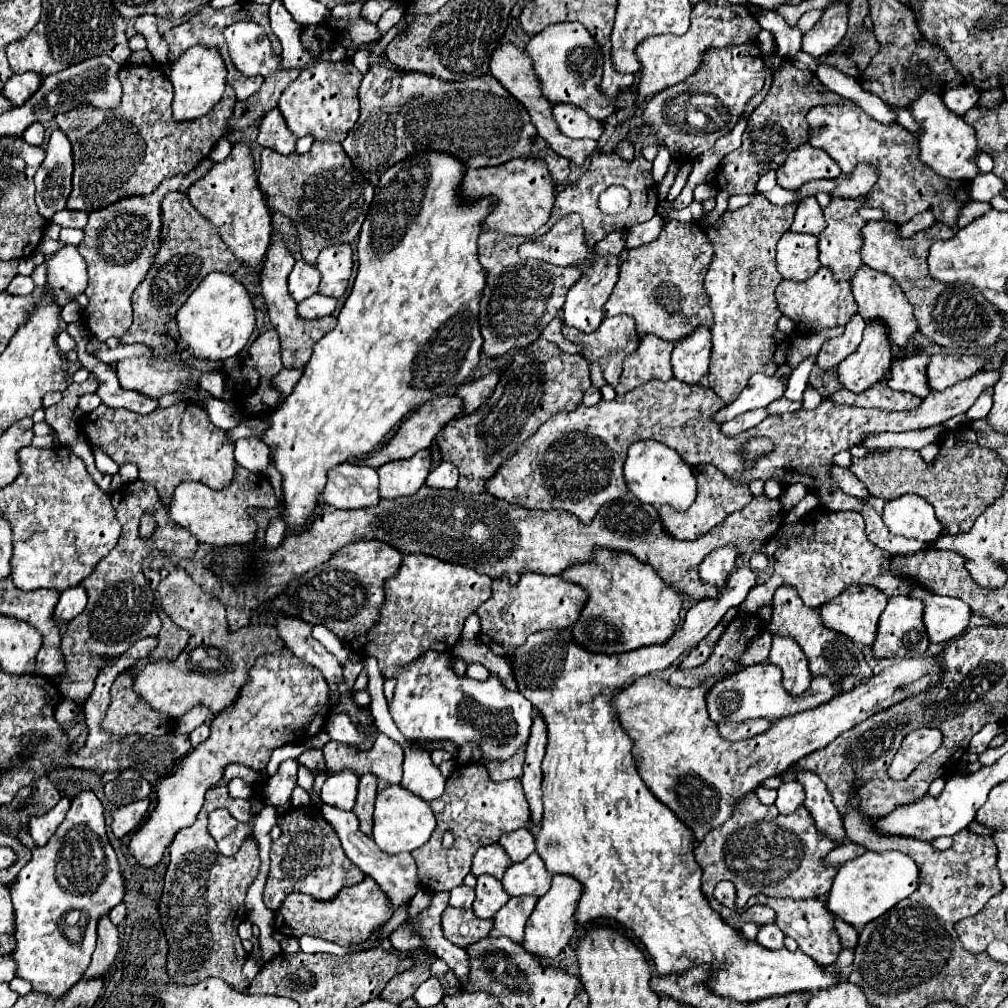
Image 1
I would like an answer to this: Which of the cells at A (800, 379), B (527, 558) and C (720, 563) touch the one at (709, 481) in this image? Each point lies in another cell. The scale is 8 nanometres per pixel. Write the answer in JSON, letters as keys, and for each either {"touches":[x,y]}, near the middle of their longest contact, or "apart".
{"A":"apart","B":{"touches":[703,534]},"C":"apart"}

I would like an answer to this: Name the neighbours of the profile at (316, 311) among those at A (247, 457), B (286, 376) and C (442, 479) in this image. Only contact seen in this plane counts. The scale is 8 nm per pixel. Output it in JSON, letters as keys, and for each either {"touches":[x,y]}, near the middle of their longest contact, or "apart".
{"A":"apart","B":"apart","C":"apart"}

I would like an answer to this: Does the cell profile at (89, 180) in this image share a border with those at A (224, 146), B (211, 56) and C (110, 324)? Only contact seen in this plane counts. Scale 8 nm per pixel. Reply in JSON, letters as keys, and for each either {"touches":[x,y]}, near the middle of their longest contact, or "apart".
{"A":{"touches":[214,145]},"B":{"touches":[195,118]},"C":{"touches":[153,190]}}

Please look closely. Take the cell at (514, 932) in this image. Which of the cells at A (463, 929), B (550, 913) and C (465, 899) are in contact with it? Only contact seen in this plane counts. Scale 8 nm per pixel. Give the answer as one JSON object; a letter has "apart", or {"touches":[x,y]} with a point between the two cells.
{"A":{"touches":[492,927]},"B":{"touches":[526,920]},"C":"apart"}

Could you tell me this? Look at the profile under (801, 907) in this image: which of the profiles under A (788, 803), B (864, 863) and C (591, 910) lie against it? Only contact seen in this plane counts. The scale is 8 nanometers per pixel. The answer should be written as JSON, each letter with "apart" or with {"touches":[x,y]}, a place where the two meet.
{"A":"apart","B":{"touches":[827,908]},"C":{"touches":[811,958]}}

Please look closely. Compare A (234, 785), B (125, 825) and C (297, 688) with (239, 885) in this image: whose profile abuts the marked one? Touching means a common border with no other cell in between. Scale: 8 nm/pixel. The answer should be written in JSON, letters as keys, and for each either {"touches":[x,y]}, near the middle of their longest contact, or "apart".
{"A":{"touches":[233,796]},"B":"apart","C":{"touches":[196,815]}}

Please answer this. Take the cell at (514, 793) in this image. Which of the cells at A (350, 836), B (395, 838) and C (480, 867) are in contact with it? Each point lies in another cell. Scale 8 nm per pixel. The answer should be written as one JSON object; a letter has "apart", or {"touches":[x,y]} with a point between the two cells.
{"A":{"touches":[416,868]},"B":{"touches":[432,831]},"C":{"touches":[478,849]}}

